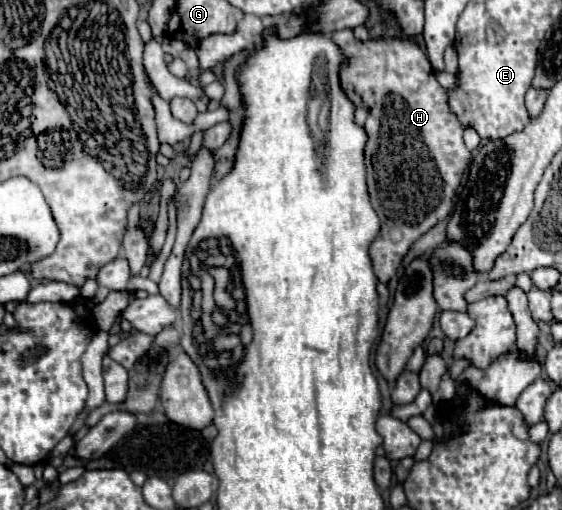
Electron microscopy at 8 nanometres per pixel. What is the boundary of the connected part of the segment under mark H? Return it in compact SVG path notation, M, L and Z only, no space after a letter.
M339 30L331 34L333 42L341 48L345 62L339 70L341 88L353 104L357 96L367 108L369 116L365 122L365 132L369 136L365 146L367 164L367 186L375 212L381 220L379 236L369 246L369 256L373 262L373 272L379 282L387 284L407 254L409 246L427 230L431 230L439 220L447 218L453 210L453 194L461 182L465 168L471 162L471 152L463 142L463 128L457 118L447 108L445 88L435 80L433 68L427 54L411 40L369 40L357 42L351 30Z

